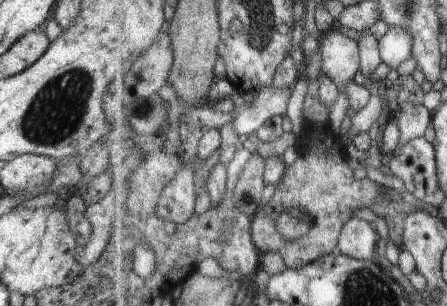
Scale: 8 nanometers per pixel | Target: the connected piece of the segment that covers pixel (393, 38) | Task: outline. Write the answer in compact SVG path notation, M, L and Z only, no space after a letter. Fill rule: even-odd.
M395 26L381 38L381 51L386 64L400 68L406 60L415 57L413 32L403 26Z

